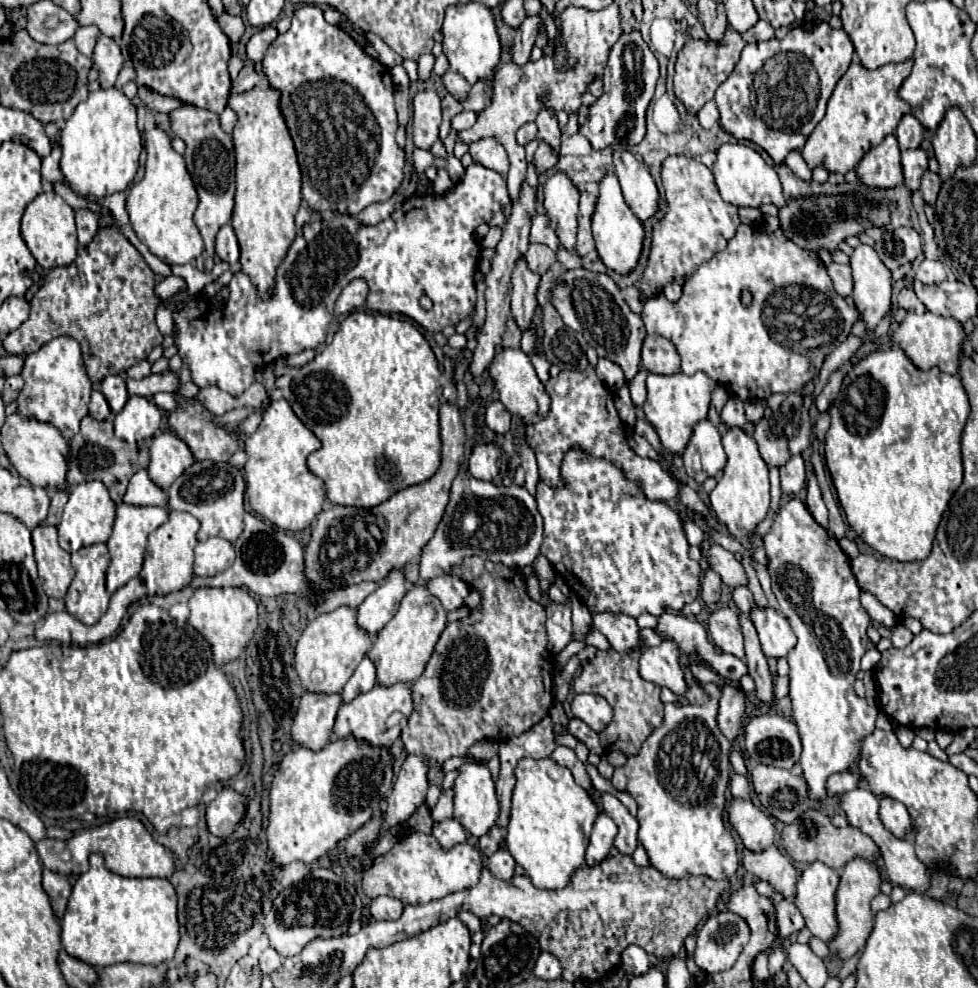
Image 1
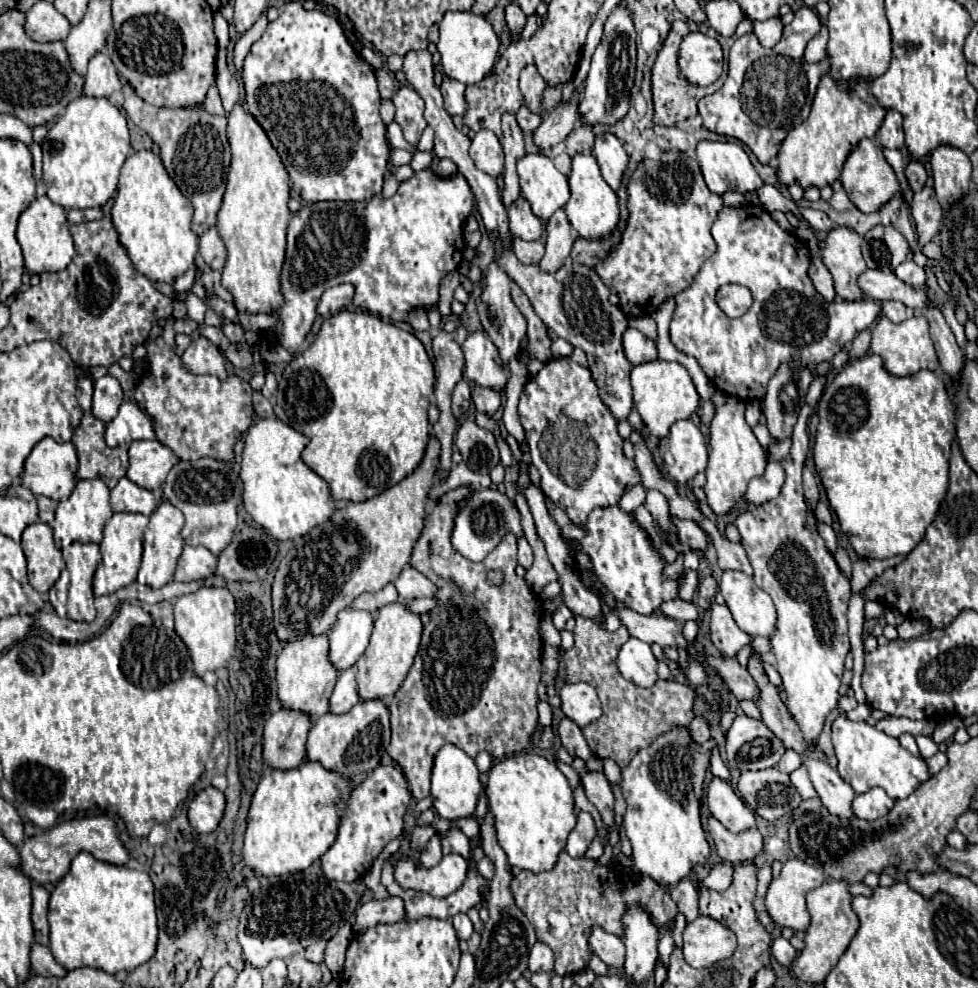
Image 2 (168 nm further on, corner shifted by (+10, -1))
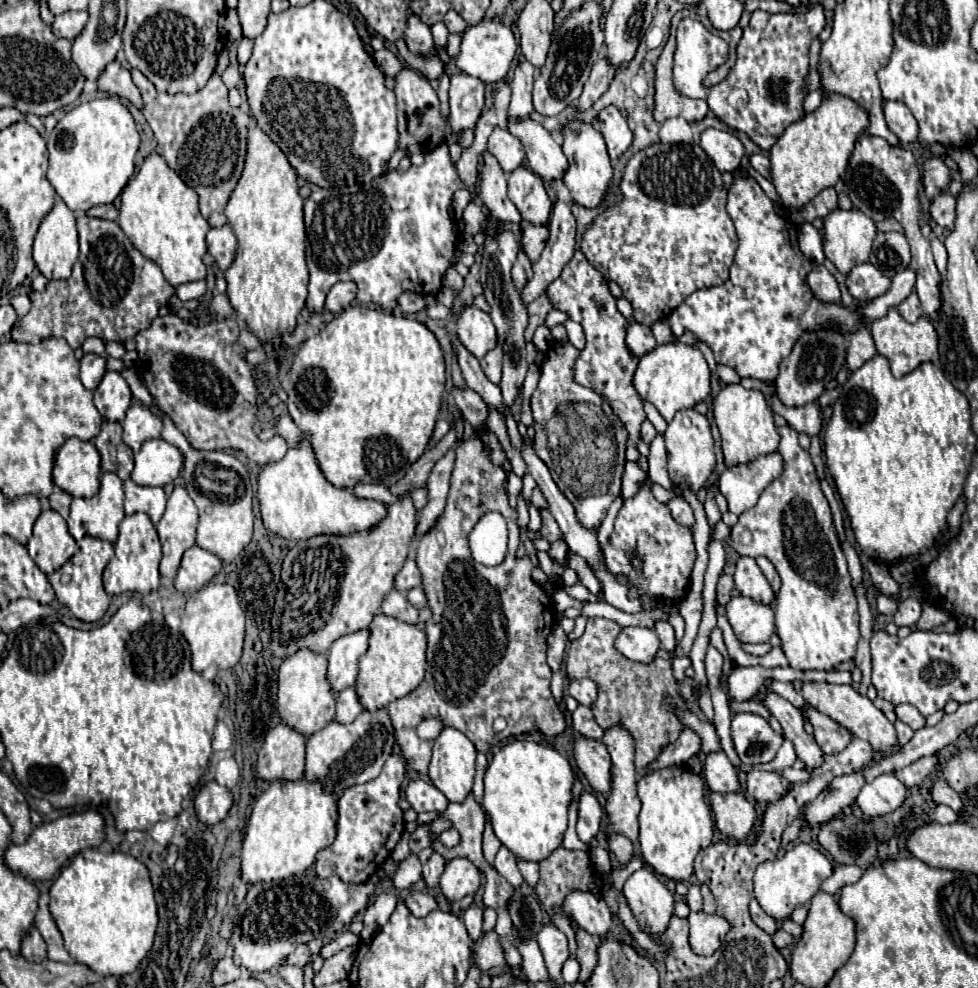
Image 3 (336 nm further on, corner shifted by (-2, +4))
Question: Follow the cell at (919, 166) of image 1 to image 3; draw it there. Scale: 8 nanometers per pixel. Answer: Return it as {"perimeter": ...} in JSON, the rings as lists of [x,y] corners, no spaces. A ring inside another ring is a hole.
{"perimeter":[[[930,156],[924,162],[922,178],[924,178],[924,188],[926,188],[928,200],[934,200],[934,196],[938,196],[940,192],[948,192],[948,186],[950,186],[950,180],[952,180],[952,172],[946,166],[944,158]]]}

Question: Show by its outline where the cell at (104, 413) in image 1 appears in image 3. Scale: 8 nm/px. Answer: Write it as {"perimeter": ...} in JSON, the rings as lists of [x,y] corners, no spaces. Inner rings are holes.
{"perimeter":[[[84,354],[80,360],[80,380],[88,390],[94,390],[106,372],[106,358],[98,354]]]}

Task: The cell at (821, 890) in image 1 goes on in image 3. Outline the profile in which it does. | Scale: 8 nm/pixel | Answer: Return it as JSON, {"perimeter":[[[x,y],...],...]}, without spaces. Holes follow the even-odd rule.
{"perimeter":[[[800,842],[792,848],[788,848],[782,858],[766,860],[756,868],[754,896],[756,896],[758,904],[762,906],[762,910],[780,922],[780,920],[786,920],[796,906],[808,904],[812,900],[812,896],[818,892],[822,880],[826,880],[828,876],[832,876],[830,860],[814,846]]]}

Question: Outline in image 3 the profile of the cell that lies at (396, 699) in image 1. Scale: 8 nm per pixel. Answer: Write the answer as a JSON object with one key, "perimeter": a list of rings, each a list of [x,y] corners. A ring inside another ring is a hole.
{"perimeter":[[[384,708],[376,710],[376,712],[364,710],[348,726],[330,722],[326,728],[322,728],[320,732],[316,732],[316,736],[310,736],[306,740],[306,770],[304,770],[304,778],[322,784],[324,792],[340,796],[340,792],[344,792],[346,788],[350,788],[354,784],[364,784],[364,782],[376,778],[380,774],[382,766],[384,766],[384,760],[392,754],[392,746],[394,746],[394,728],[392,728],[390,716],[388,716],[388,712]]]}

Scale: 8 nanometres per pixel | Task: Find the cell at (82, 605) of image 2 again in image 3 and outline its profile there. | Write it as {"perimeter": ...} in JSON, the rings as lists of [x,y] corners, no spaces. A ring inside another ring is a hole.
{"perimeter":[[[84,536],[78,542],[78,552],[58,570],[54,570],[48,576],[48,582],[52,584],[54,592],[56,592],[56,600],[66,606],[78,620],[82,622],[98,622],[102,620],[102,616],[108,610],[110,604],[110,596],[104,592],[102,586],[102,572],[108,564],[108,560],[114,556],[114,546],[106,540],[94,538],[94,536]]]}

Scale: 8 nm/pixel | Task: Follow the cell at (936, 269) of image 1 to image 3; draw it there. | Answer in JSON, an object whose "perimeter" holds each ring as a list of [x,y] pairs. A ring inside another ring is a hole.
{"perimeter":[[[734,174],[732,186],[728,188],[728,214],[738,234],[738,250],[730,268],[730,278],[722,286],[698,290],[688,296],[672,316],[668,316],[668,324],[676,338],[686,330],[698,334],[700,340],[712,348],[716,362],[734,368],[742,378],[750,376],[774,382],[780,360],[788,356],[800,332],[824,328],[828,324],[840,324],[844,332],[854,332],[860,326],[860,318],[876,320],[884,316],[890,306],[898,306],[914,288],[916,274],[908,268],[892,278],[886,294],[858,310],[848,310],[842,304],[824,304],[810,294],[804,280],[812,264],[796,244],[796,226],[776,212],[772,200],[754,178]]]}

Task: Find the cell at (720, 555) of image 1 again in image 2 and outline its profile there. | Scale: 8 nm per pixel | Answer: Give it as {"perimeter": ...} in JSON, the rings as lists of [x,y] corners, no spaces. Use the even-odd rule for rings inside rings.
{"perimeter":[[[672,517],[672,521],[674,521],[674,525],[678,527],[678,537],[680,537],[686,545],[690,545],[690,549],[706,553],[706,549],[708,549],[706,533],[704,533],[694,521],[682,521],[682,519],[674,519],[674,517]]]}

